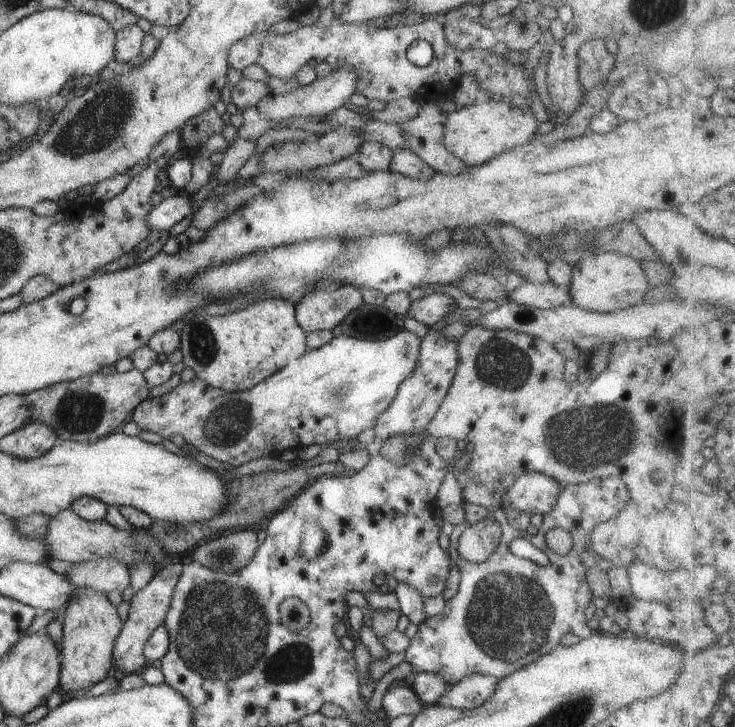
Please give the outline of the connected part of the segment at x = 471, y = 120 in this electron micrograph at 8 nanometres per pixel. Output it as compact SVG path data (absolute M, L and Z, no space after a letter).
M486 100L474 102L472 105L457 108L446 114L441 144L465 166L477 166L489 158L512 148L527 143L536 135L537 118L533 112L520 101Z

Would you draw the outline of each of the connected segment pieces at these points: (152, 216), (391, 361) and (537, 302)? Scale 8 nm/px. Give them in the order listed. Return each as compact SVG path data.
M178 191L162 199L159 204L152 206L149 214L145 216L145 226L150 230L169 230L187 215L191 214L191 197Z
M402 329L401 331L395 333L389 338L376 341L376 340L365 340L360 338L347 338L347 336L334 336L329 339L325 344L322 344L320 347L317 347L313 350L306 350L301 356L298 356L293 361L290 361L289 364L285 364L281 370L274 372L271 376L268 376L265 380L258 382L253 388L250 388L248 391L241 392L223 392L218 388L210 387L207 383L203 383L201 379L193 377L187 382L180 381L177 386L169 392L158 396L158 397L147 397L145 400L142 400L137 406L133 409L129 416L129 420L135 422L137 428L141 430L149 430L149 432L155 432L159 434L163 439L167 439L171 434L177 434L181 436L185 442L199 452L203 452L211 458L215 458L220 462L227 462L231 467L239 466L249 460L255 460L256 458L261 458L263 456L268 457L278 457L283 450L302 450L307 446L317 444L333 444L337 441L355 439L358 434L367 428L373 428L373 422L377 420L377 416L381 412L385 412L385 408L389 406L389 402L393 400L395 396L395 391L397 386L413 372L415 364L417 364L417 352L419 352L419 343L420 338L415 334Z
M527 281L508 292L504 300L545 310L571 304L571 297L565 287Z

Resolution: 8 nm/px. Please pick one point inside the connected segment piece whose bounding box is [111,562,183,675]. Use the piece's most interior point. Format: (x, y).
(147, 609)

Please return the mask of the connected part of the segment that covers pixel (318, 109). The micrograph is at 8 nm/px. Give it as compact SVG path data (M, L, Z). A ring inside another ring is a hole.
M332 69L325 78L314 78L308 85L297 87L291 92L281 94L281 96L269 93L261 97L255 108L265 119L274 122L280 122L282 119L291 117L323 116L337 110L348 101L349 96L354 93L355 82L357 82L355 70Z

